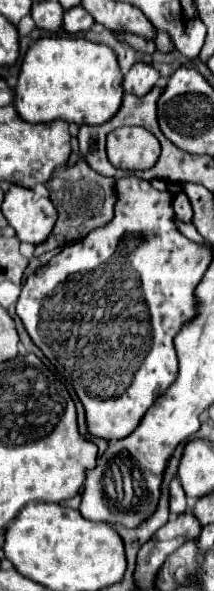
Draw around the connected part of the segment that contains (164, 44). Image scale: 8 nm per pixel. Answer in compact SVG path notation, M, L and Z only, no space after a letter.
M156 29L156 33L154 33L154 43L156 43L156 49L162 51L162 53L172 53L172 51L176 51L176 47L174 47L174 43L172 43L172 39L170 39L170 35L168 35L166 31Z

